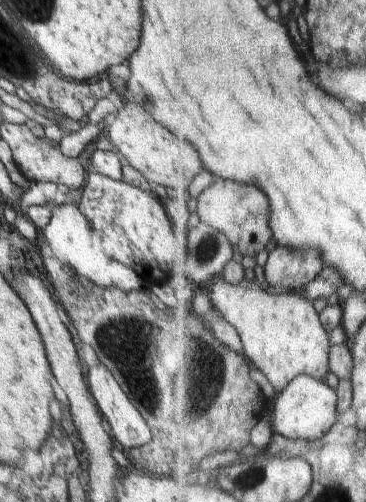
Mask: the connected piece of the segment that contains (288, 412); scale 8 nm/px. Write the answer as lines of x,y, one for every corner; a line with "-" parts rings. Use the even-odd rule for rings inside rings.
309,373
300,374
276,398
274,427
279,437
287,435
294,439
317,441
329,434
342,420
337,388

